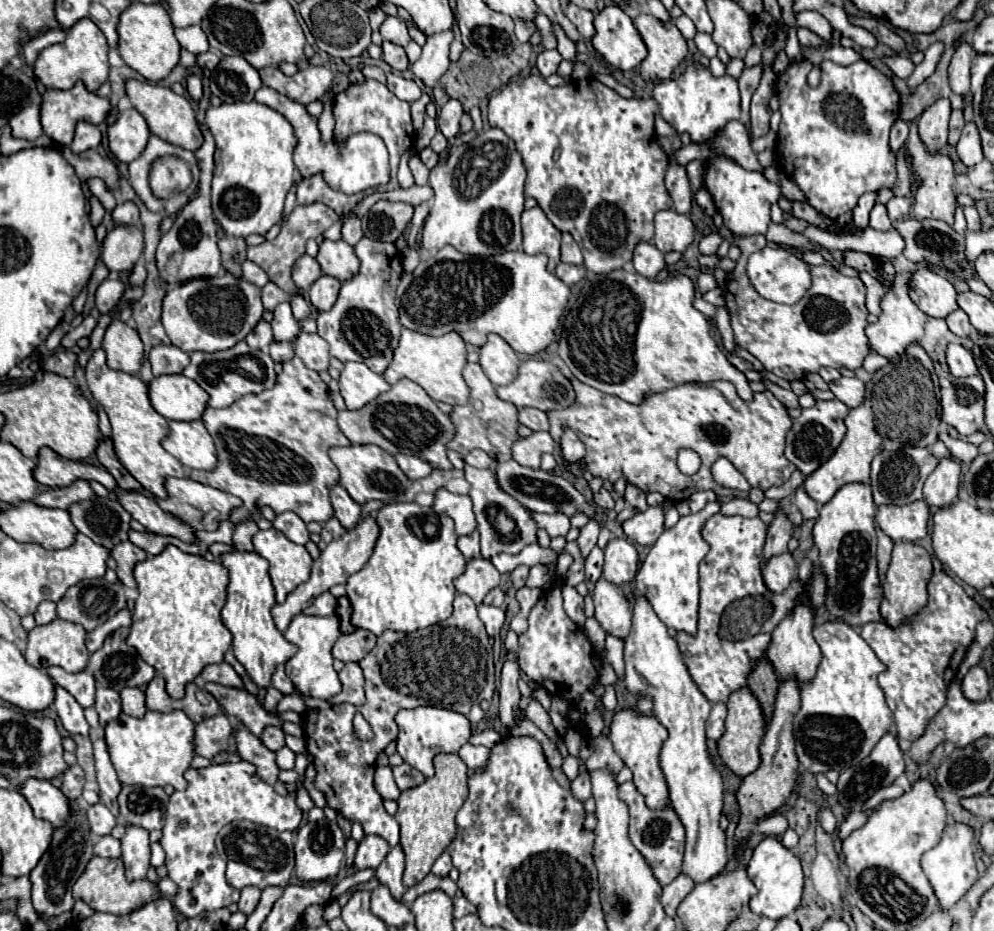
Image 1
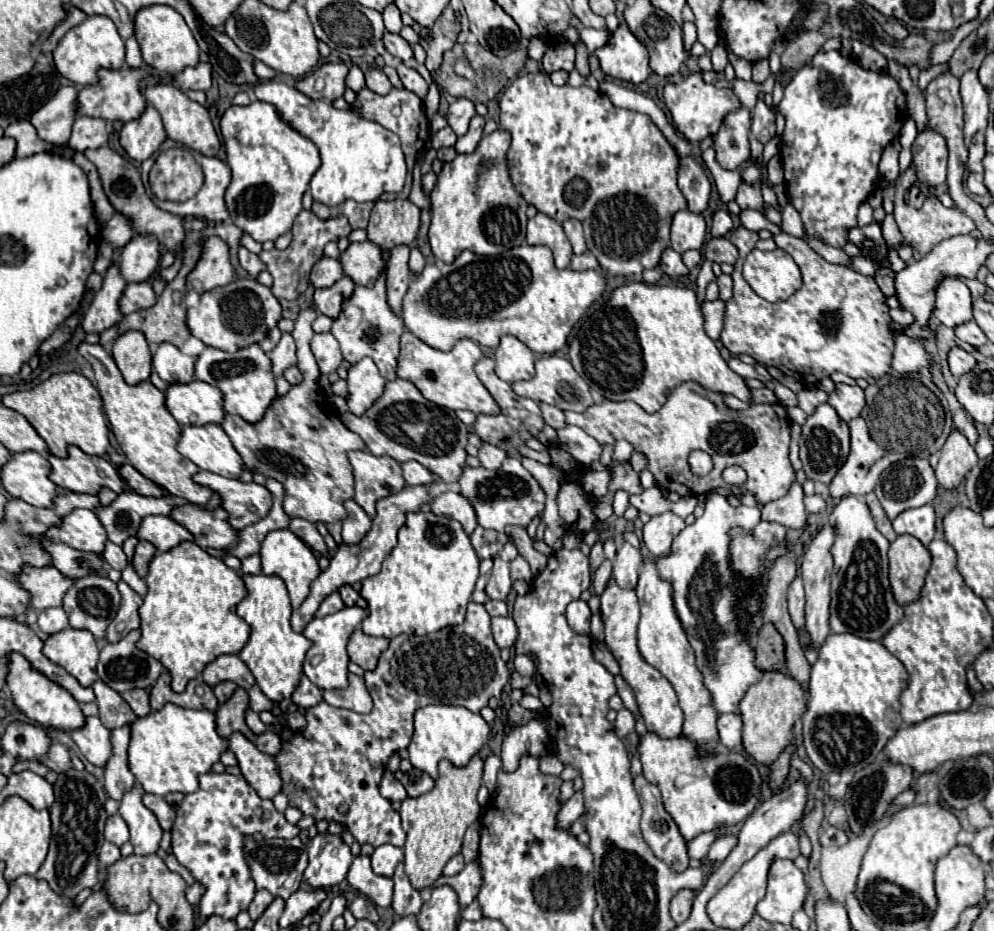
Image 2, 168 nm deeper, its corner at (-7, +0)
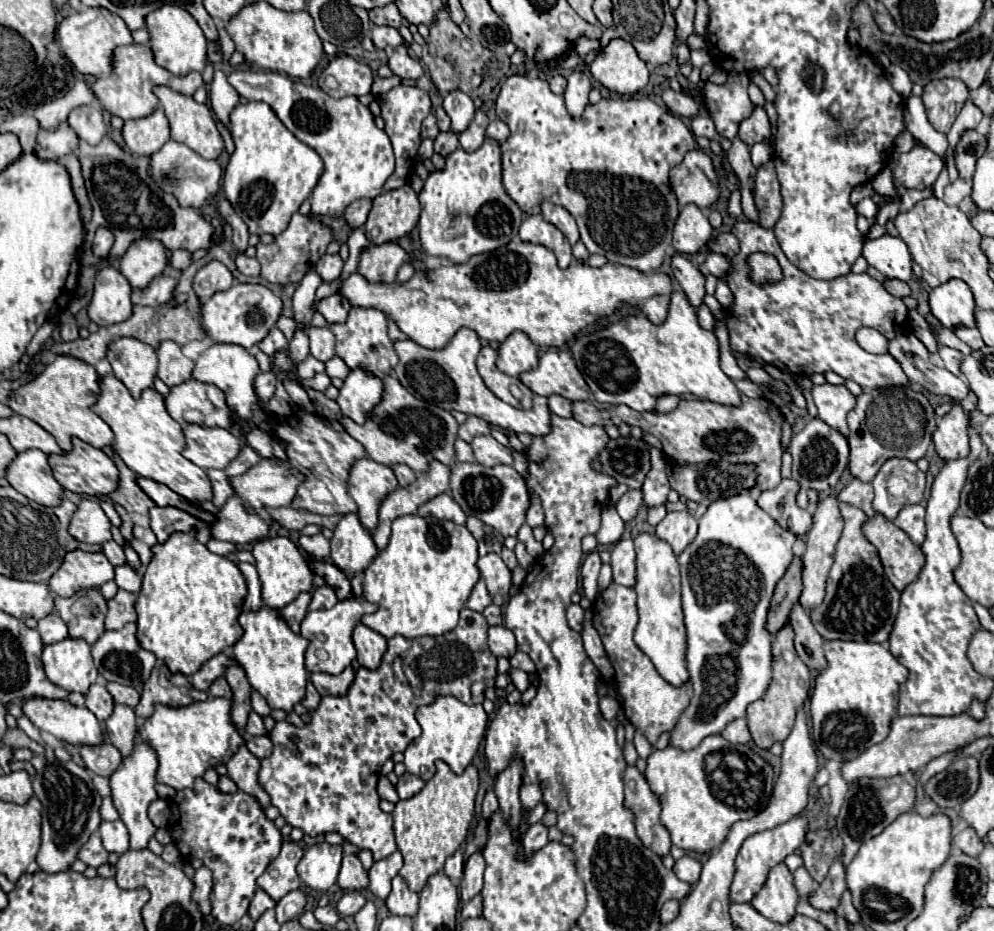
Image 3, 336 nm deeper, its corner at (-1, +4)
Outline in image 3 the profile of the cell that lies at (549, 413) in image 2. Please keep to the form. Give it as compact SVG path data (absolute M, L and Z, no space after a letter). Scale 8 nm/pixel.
M550 395L548 397L548 409L550 409L550 413L554 413L558 417L570 417L572 415L568 399L564 399L560 395Z

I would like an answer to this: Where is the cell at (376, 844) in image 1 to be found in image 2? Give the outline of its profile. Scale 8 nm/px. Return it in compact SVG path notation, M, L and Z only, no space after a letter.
M380 845L372 853L372 869L376 875L392 877L396 865L404 859L404 851L394 845Z

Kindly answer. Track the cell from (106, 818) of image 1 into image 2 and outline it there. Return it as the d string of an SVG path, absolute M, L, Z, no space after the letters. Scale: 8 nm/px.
M112 815L112 817L108 817L104 837L106 837L106 841L114 843L116 847L122 847L122 845L130 839L130 833L128 833L128 825L126 825L126 821L124 821L120 815Z

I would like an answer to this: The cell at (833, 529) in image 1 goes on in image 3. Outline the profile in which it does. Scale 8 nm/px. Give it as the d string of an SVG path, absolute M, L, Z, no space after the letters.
M840 503L840 513L844 517L844 531L836 545L826 597L822 605L810 613L810 619L824 639L886 643L898 613L900 593L888 579L884 579L878 551L862 533L864 523L868 521L866 513L850 503Z

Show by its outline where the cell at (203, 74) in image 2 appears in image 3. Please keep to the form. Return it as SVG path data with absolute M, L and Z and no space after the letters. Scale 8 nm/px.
M126 45L126 47L118 47L112 55L112 73L106 75L106 77L100 77L96 81L90 83L90 89L92 93L96 95L96 99L100 101L100 105L110 113L110 115L116 115L120 119L140 119L140 117L146 117L150 115L156 105L158 105L158 99L156 95L152 93L152 87L154 85L168 85L170 89L178 91L178 93L184 93L184 95L194 95L194 91L198 87L204 85L202 81L202 75L192 71L184 77L180 75L172 75L168 69L160 67L154 63L152 59L152 49L148 45Z

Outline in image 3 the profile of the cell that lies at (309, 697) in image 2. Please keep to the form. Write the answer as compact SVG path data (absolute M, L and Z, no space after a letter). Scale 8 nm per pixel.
M308 679L308 685L306 685L306 695L302 699L302 705L308 707L308 709L316 709L320 703L320 693L316 691L316 687L312 685L312 681Z

